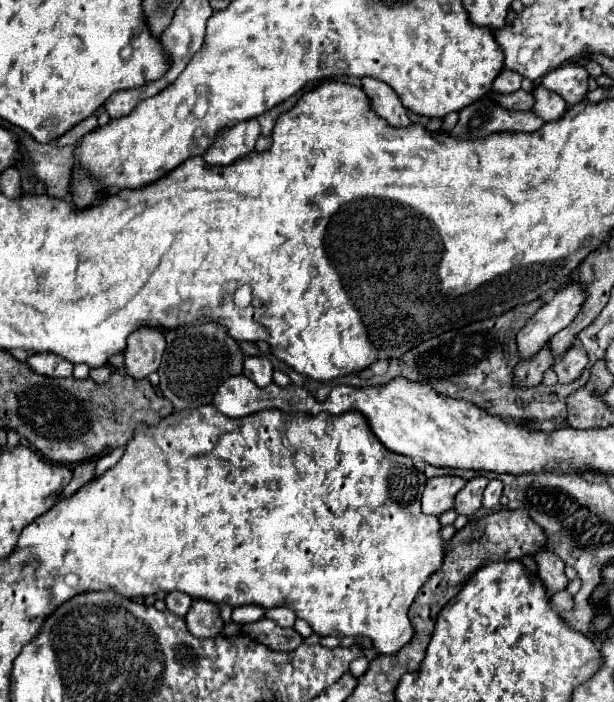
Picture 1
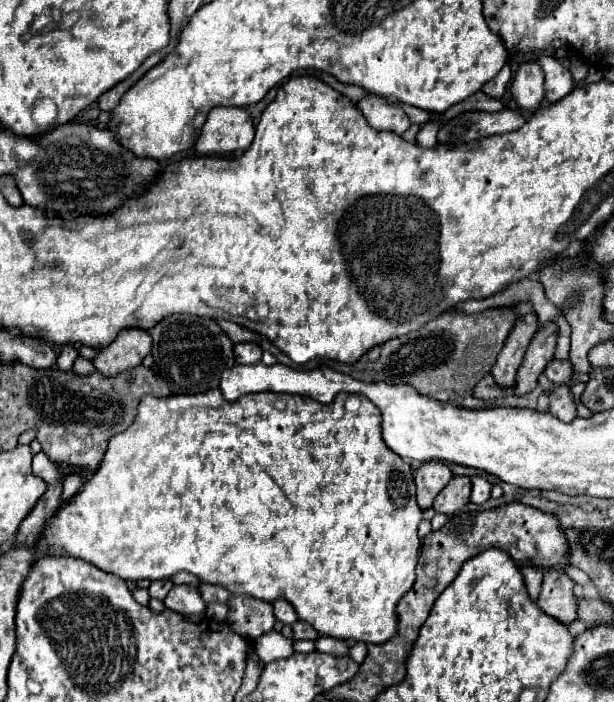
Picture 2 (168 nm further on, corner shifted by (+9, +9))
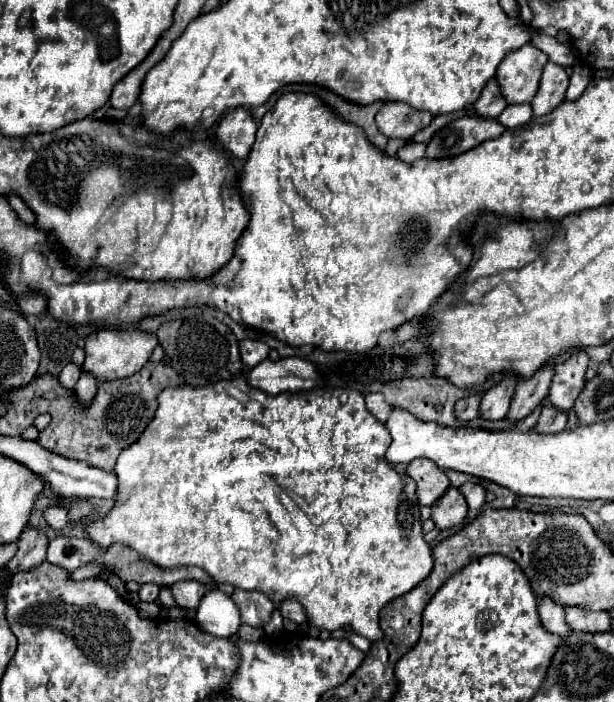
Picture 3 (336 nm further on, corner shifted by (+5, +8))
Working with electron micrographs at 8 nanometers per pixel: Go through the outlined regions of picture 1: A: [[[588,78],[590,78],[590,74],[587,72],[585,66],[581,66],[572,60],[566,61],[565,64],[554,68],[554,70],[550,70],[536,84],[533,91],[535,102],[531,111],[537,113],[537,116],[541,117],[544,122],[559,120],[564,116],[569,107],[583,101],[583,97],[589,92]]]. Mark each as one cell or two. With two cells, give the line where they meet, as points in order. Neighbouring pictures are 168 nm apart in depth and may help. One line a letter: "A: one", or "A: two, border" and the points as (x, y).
A: two, border (538, 83), (555, 91), (569, 106)

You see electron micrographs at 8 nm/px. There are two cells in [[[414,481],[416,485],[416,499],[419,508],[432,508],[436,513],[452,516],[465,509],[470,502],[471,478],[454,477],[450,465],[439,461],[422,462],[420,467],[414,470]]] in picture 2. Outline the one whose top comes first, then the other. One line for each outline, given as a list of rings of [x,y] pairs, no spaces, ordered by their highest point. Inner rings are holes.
[[[439,461],[422,462],[420,467],[414,470],[416,485],[416,499],[419,508],[432,508],[435,497],[440,491],[454,479],[450,465]]]
[[[454,477],[449,484],[435,497],[432,510],[436,513],[443,513],[445,516],[452,516],[465,509],[470,502],[471,478]]]

